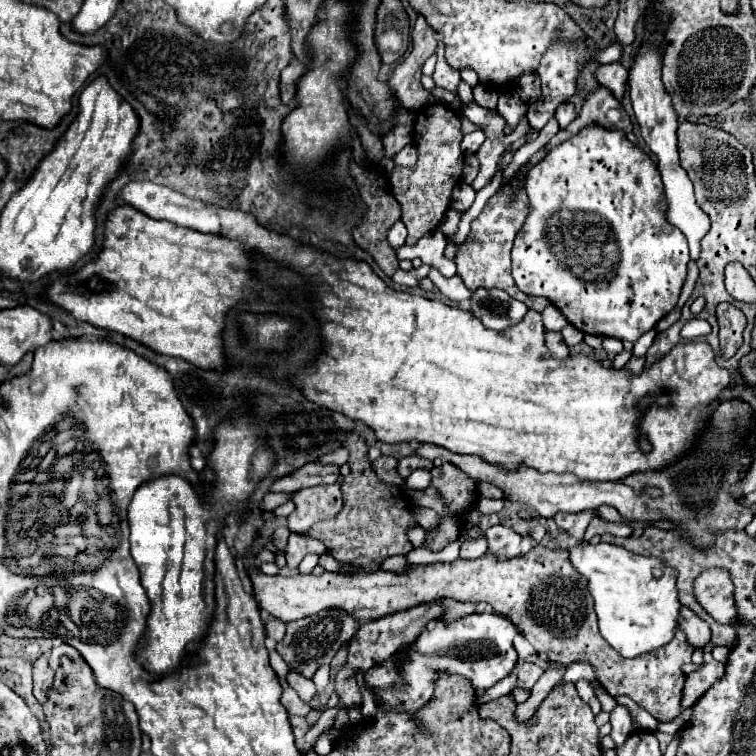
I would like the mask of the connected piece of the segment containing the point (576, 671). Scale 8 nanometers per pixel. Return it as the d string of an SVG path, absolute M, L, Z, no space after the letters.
M574 662L572 666L568 666L568 670L566 670L566 674L564 674L562 680L566 680L566 682L568 682L568 680L572 680L572 682L586 680L586 682L590 682L590 686L592 686L594 690L602 688L602 686L598 684L598 680L596 680L596 672L594 672L594 668L585 662Z

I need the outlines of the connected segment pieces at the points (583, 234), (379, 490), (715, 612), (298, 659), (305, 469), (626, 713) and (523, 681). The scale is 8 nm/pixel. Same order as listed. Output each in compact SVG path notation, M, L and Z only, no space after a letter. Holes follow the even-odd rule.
M586 128L578 136L562 142L558 148L554 148L540 164L536 164L528 176L526 176L526 194L530 200L530 214L524 222L524 226L518 230L518 236L514 240L512 248L512 276L516 286L524 294L532 296L546 296L566 318L572 326L576 326L584 334L598 334L598 336L610 336L622 342L636 342L642 334L652 330L660 318L664 318L678 302L684 278L686 278L686 264L690 260L688 256L688 244L682 232L674 228L666 216L662 216L662 182L660 172L656 164L650 160L646 152L642 152L636 144L632 144L624 132L620 130L606 130L606 128ZM588 212L596 212L600 218L600 224L588 224Z
M350 434L346 440L346 448L350 450L350 468L352 472L344 478L342 490L344 490L344 508L342 512L328 522L316 524L306 532L308 536L320 538L328 550L332 550L332 556L342 562L352 562L354 566L362 566L360 570L378 570L378 564L386 556L394 554L406 554L412 550L410 540L406 538L406 530L414 526L416 522L412 520L412 506L402 494L402 490L388 486L380 482L372 470L372 462L366 458L368 446L366 442Z
M722 568L704 570L694 582L698 602L722 624L734 622L734 584Z
M322 610L314 616L286 622L286 634L276 644L276 652L284 658L284 662L290 666L290 670L294 670L306 678L312 678L320 666L330 664L330 660L334 658L338 648L344 642L348 642L352 638L352 634L358 630L358 624L360 622L352 620L352 616L348 616L342 610Z
M304 464L298 468L298 472L292 472L290 476L284 476L282 480L276 480L272 484L272 492L298 492L302 488L318 486L318 484L334 484L338 482L338 470L336 464Z
M616 704L616 708L610 712L610 724L612 724L610 736L616 744L616 748L620 748L628 740L628 736L634 732L630 710L624 704Z
M518 662L518 686L530 690L532 684L536 684L536 680L544 674L544 670L538 664L532 662Z

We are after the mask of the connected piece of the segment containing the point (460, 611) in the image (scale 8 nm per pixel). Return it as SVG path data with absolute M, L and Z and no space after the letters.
M440 600L440 606L444 610L444 614L438 618L442 622L450 622L450 620L458 620L464 618L468 614L482 613L488 610L486 602L478 602L478 604L470 604L470 602L458 602L458 600Z

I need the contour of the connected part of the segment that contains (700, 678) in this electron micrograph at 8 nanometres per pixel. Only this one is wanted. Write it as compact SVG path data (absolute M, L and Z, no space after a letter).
M710 662L704 664L700 670L692 672L686 676L686 686L684 686L684 700L682 700L682 708L688 708L690 704L694 704L714 682L718 682L724 676L726 666L722 662Z

